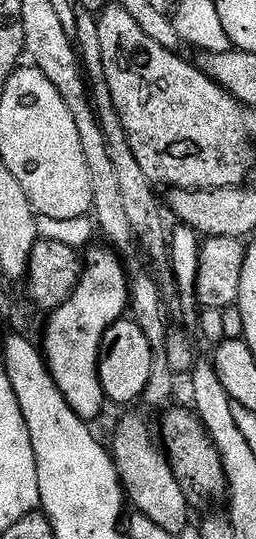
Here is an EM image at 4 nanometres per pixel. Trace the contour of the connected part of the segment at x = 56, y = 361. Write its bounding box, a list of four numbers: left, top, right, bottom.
[42,246,130,421]

